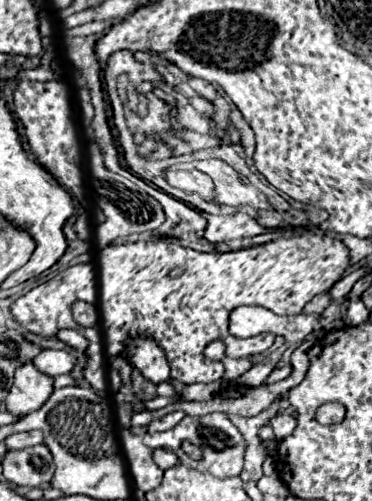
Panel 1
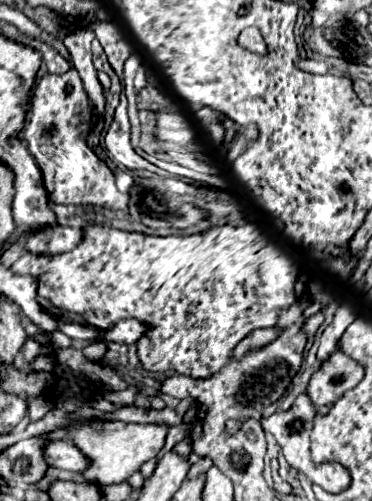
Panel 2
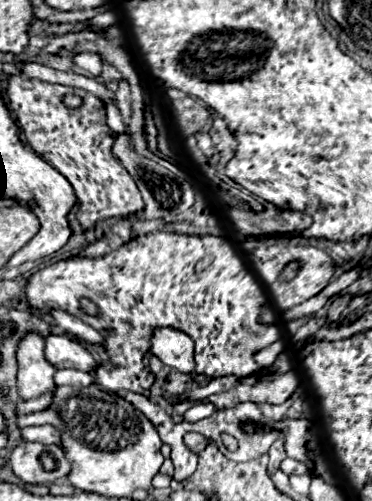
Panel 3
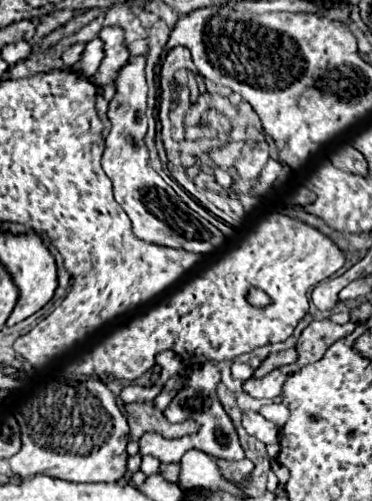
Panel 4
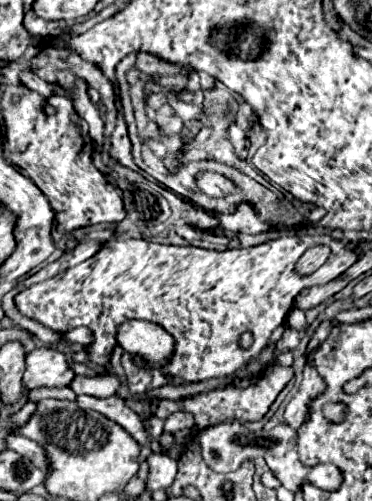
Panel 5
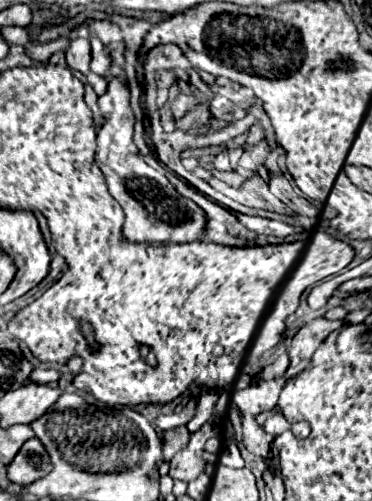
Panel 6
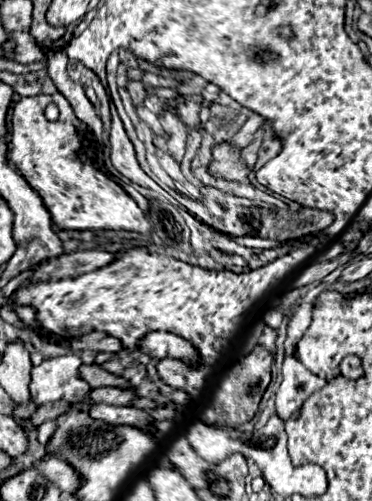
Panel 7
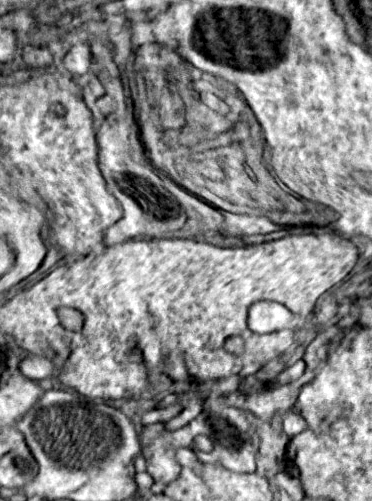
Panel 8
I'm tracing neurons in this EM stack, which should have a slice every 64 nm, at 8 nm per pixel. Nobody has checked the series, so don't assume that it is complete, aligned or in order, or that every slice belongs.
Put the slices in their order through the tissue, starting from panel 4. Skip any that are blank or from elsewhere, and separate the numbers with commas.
4, 6, 8, 1, 3, 5, 7, 2

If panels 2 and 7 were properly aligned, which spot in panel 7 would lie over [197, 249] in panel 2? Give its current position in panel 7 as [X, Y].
[215, 288]

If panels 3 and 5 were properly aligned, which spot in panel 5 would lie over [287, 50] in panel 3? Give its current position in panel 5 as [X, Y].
[297, 37]

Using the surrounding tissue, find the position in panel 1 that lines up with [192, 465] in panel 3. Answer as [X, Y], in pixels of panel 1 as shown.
[155, 479]

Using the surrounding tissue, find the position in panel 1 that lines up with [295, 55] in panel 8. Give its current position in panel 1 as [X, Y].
[284, 58]

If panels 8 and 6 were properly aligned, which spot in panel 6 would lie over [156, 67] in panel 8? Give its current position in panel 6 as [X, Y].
[162, 69]

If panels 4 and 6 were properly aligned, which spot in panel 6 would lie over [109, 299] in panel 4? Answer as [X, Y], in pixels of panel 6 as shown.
[98, 292]

